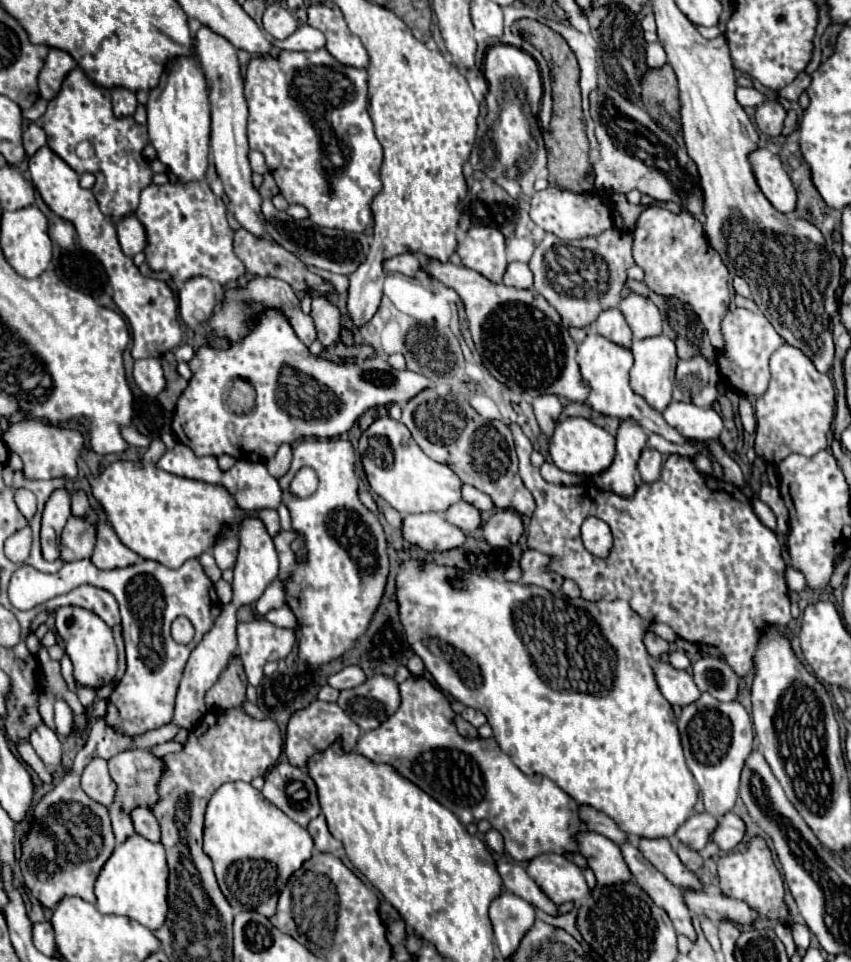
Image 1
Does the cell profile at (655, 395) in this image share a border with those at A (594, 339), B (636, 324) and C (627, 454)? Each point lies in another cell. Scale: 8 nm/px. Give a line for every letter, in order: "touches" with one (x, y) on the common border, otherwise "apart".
A: touches (634, 391)
B: touches (647, 337)
C: apart

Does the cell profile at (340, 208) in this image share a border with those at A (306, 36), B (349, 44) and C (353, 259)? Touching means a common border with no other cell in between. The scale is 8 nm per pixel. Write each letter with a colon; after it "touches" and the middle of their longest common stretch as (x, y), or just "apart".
A: touches (299, 51)
B: touches (342, 63)
C: touches (334, 228)

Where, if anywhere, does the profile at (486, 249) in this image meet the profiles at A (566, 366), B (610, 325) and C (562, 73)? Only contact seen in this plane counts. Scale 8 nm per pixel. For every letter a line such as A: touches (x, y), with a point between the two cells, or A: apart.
A: touches (481, 274)
B: apart
C: apart

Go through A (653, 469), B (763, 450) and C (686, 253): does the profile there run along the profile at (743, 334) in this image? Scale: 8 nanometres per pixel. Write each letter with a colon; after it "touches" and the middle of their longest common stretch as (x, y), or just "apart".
A: apart
B: touches (769, 371)
C: touches (721, 330)

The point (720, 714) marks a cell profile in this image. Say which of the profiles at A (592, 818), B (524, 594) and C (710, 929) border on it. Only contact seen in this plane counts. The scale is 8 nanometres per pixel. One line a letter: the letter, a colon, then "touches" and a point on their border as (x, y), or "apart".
A: apart
B: touches (685, 758)
C: apart

